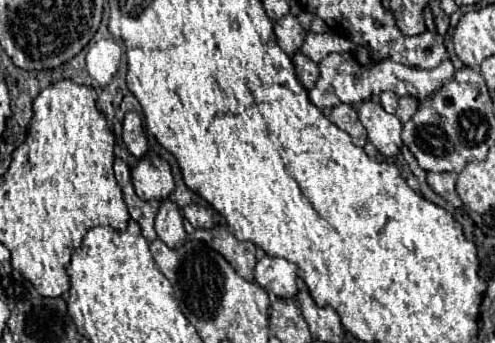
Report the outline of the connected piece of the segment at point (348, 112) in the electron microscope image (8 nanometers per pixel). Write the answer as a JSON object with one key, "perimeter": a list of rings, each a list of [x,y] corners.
{"perimeter":[[[339,104],[339,106],[335,106],[335,108],[331,110],[329,120],[331,120],[337,128],[341,128],[343,132],[347,132],[347,134],[353,138],[355,146],[365,146],[365,142],[367,142],[367,132],[365,132],[365,128],[361,126],[361,122],[359,122],[357,112],[355,112],[353,106],[349,106],[349,104]]]}

